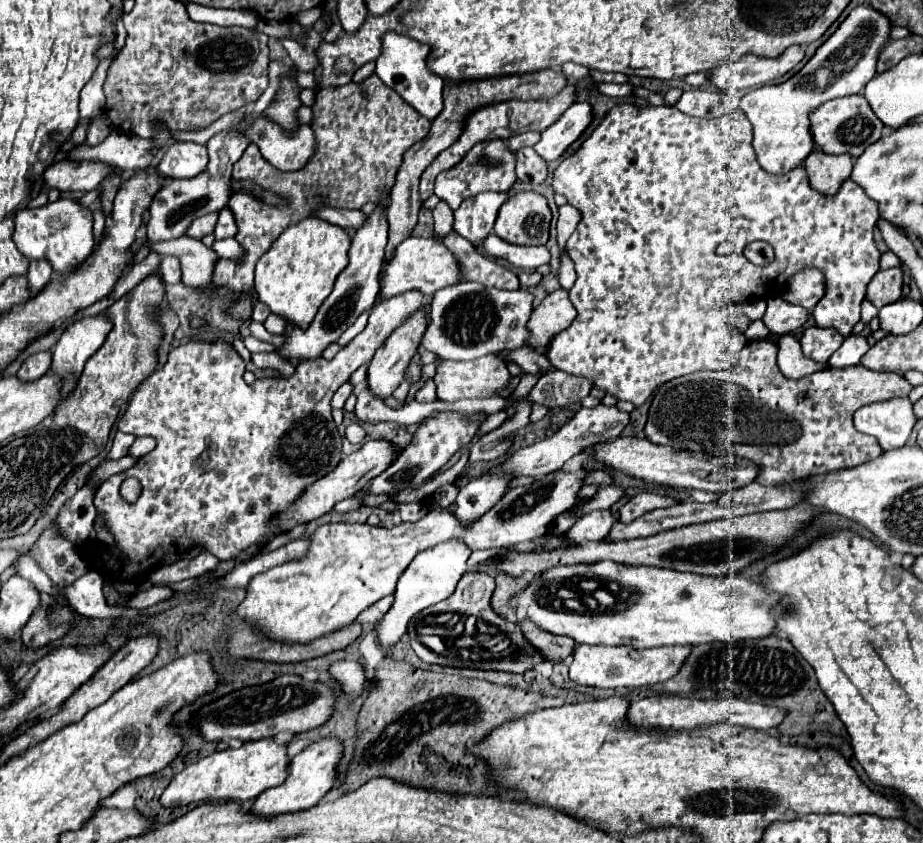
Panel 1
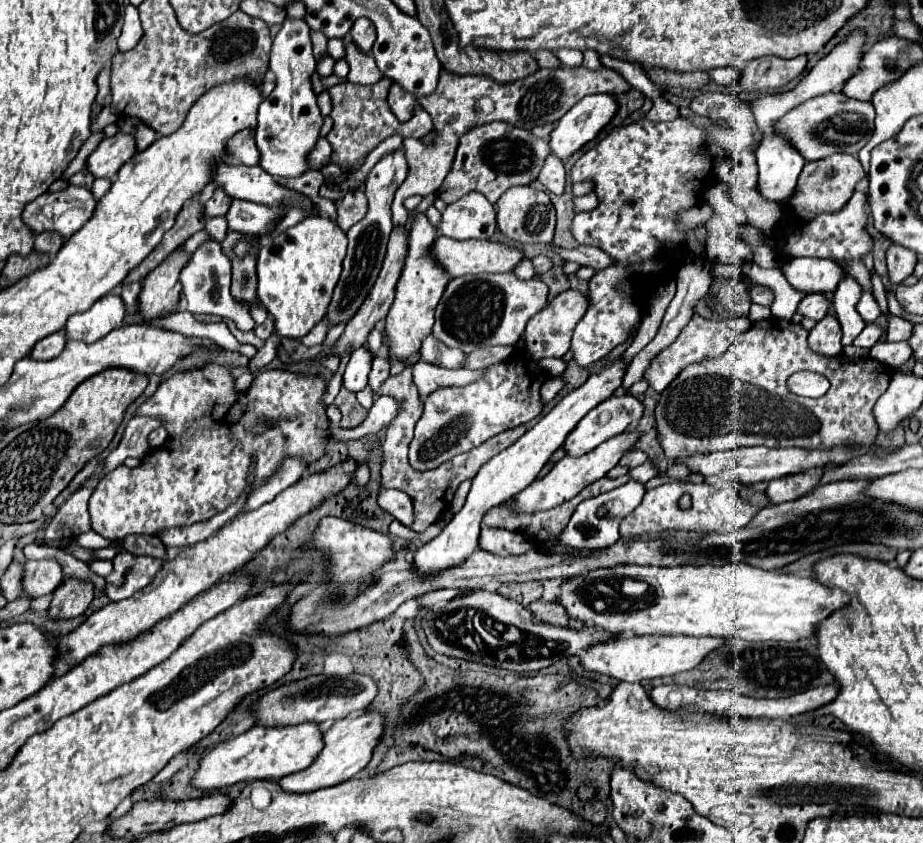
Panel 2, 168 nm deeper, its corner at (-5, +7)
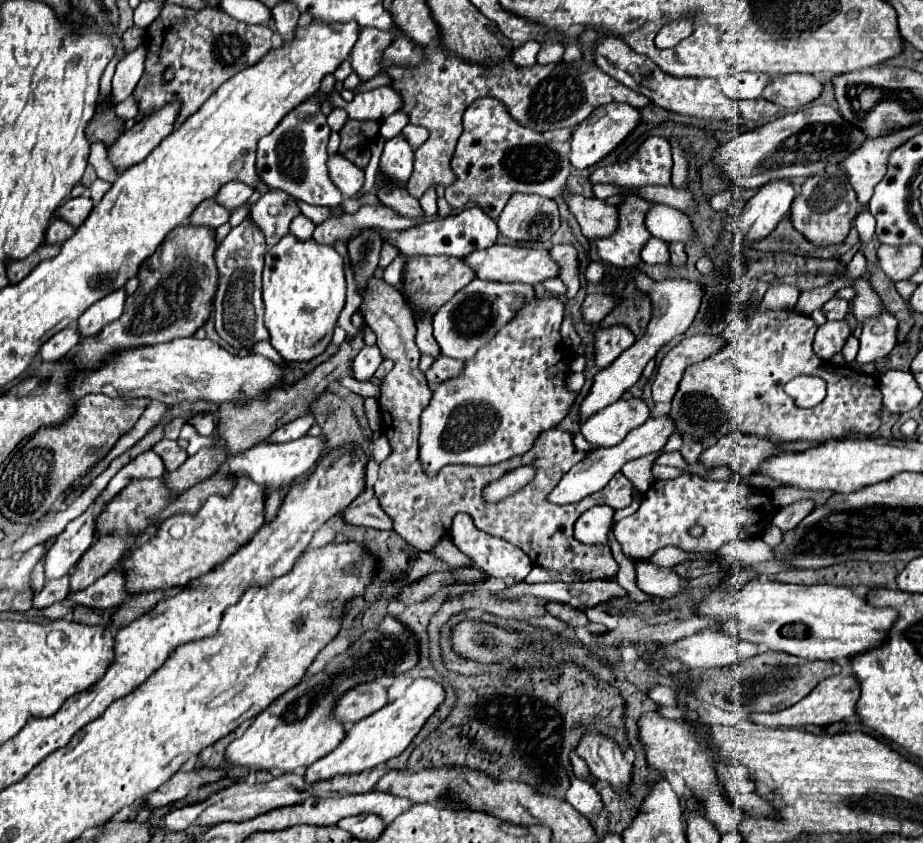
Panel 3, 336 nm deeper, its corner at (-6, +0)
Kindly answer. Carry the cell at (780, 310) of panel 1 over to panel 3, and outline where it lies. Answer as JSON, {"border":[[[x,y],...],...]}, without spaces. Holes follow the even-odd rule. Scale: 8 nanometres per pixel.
{"border":[[[832,297],[828,303],[824,303],[824,305],[822,305],[822,311],[824,311],[824,315],[826,315],[826,319],[828,319],[828,321],[844,319],[844,315],[848,313],[848,301]]]}

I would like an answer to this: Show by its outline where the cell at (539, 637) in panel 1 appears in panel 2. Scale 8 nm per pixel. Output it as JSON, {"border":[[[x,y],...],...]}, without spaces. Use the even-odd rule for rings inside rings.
{"border":[[[535,600],[535,602],[529,604],[529,610],[541,622],[549,622],[549,624],[555,624],[555,626],[567,626],[569,624],[569,616],[565,614],[565,608],[559,602]]]}

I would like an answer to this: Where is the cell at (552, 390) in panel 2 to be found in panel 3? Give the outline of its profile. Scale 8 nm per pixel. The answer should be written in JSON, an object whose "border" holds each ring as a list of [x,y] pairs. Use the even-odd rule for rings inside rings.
{"border":[[[570,373],[566,377],[566,389],[570,393],[578,393],[582,389],[582,385],[584,385],[584,373]]]}

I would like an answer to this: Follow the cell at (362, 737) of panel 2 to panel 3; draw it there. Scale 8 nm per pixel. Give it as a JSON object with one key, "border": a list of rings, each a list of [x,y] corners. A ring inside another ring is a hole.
{"border":[[[416,679],[402,697],[384,705],[380,711],[372,713],[370,717],[364,717],[362,721],[354,723],[346,731],[346,737],[342,739],[342,743],[332,753],[328,753],[326,757],[322,757],[320,761],[316,761],[306,769],[304,781],[308,785],[316,785],[316,783],[334,779],[336,775],[362,773],[366,769],[374,769],[376,765],[382,765],[384,761],[400,755],[410,745],[412,737],[420,731],[424,721],[436,711],[442,699],[444,699],[444,689],[440,683],[432,679]]]}

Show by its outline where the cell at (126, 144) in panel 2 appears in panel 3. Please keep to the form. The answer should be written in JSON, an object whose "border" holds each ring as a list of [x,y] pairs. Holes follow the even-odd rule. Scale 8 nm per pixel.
{"border":[[[164,105],[158,113],[136,123],[108,149],[108,161],[120,171],[144,161],[148,153],[174,129],[174,117],[178,115],[178,105]]]}

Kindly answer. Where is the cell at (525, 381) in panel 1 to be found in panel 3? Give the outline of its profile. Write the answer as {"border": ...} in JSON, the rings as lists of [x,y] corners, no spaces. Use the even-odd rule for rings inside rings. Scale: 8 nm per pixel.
{"border":[[[586,295],[582,307],[580,307],[580,315],[584,323],[600,323],[608,311],[614,307],[616,299],[612,295]]]}

